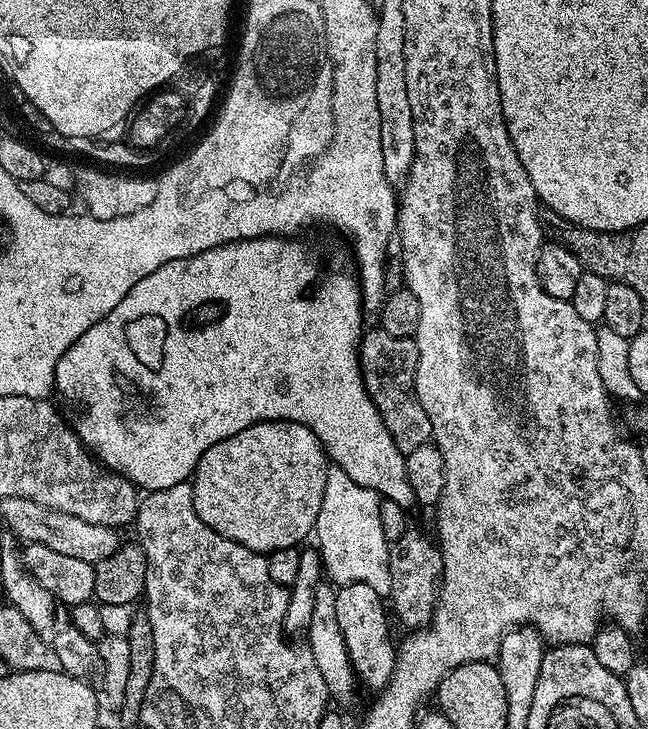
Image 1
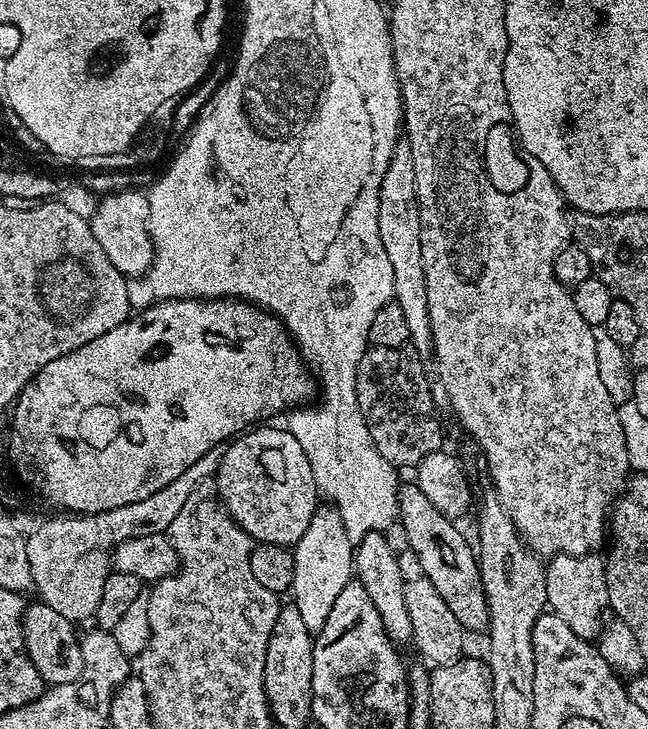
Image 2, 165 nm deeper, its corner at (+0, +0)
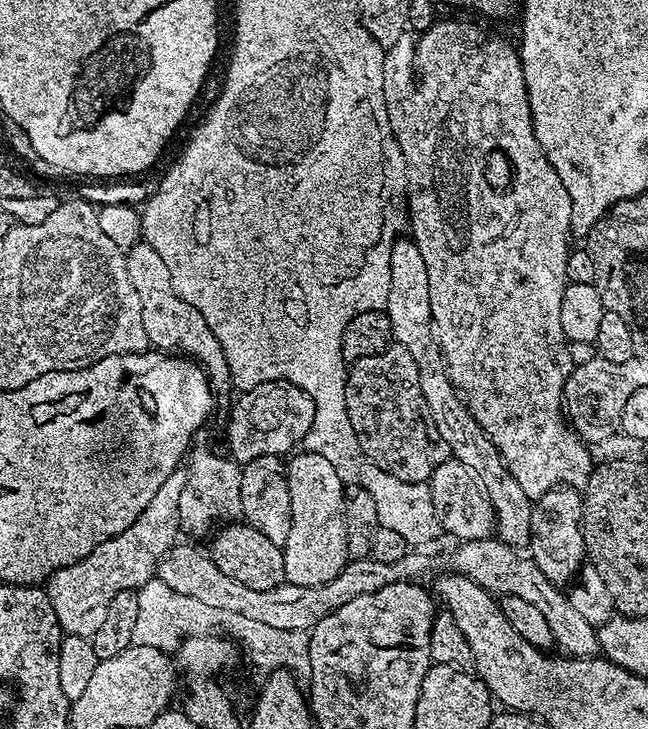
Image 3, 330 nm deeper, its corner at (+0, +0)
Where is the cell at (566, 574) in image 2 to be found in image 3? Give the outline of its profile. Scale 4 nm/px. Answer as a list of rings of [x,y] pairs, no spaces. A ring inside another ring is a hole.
[[[572,486],[552,489],[533,505],[528,550],[538,568],[556,587],[562,588],[573,583],[587,559],[583,521],[583,495]]]

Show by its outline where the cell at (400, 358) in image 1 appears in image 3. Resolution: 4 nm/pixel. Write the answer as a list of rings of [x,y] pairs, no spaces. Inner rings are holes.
[[[393,343],[382,354],[351,361],[346,410],[368,459],[394,474],[394,478],[402,478],[402,482],[431,481],[434,470],[450,458],[446,438],[438,434],[438,422],[422,392],[418,362],[414,362],[414,354],[406,346]]]

